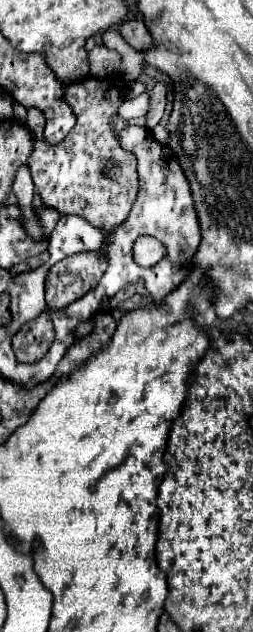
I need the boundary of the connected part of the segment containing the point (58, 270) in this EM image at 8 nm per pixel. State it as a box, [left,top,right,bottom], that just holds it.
[45,252,107,310]

